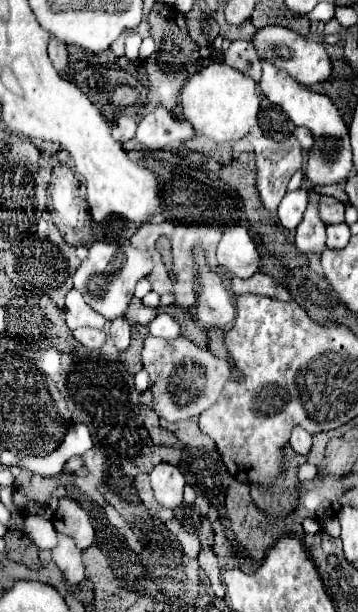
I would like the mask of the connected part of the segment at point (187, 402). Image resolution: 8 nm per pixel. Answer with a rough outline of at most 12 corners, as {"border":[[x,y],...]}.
{"border":[[145,337],[153,411],[199,417],[231,375],[185,337]]}

